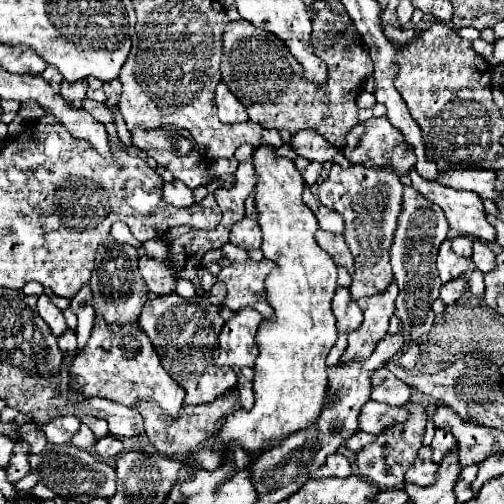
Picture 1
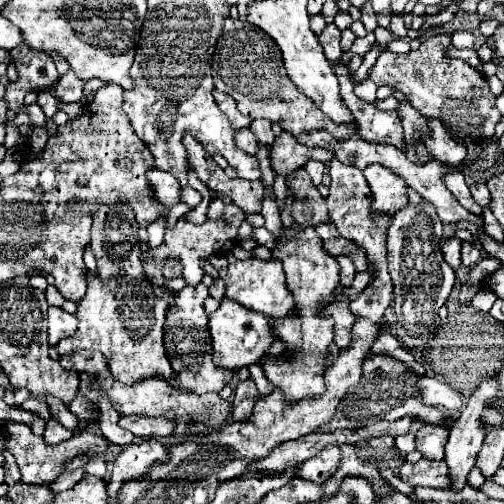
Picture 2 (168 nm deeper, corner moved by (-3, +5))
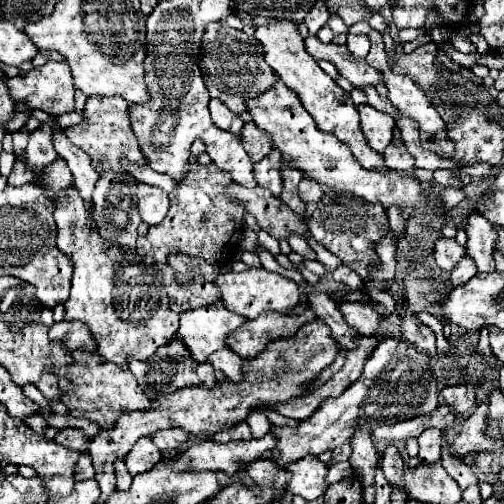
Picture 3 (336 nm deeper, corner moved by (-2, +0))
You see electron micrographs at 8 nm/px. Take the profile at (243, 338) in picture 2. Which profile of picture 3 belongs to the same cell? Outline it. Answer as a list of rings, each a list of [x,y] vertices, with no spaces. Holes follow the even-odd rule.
[[[223,303],[179,313],[177,337],[183,341],[191,357],[199,363],[207,361],[207,355],[225,347],[225,337],[243,325],[243,317],[223,309]]]

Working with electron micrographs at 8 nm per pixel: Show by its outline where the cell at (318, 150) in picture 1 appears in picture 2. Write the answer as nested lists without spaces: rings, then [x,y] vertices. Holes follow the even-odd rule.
[[[282,132],[280,136],[276,136],[272,144],[270,162],[278,174],[286,176],[288,172],[304,166],[310,160],[310,154],[312,154],[312,148],[300,144],[292,134]]]

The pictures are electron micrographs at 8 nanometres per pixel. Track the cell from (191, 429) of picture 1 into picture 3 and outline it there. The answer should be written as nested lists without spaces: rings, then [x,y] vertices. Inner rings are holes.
[[[85,353],[83,361],[75,361],[69,367],[61,367],[55,371],[55,375],[59,377],[59,393],[67,411],[73,417],[97,421],[103,431],[111,429],[115,417],[119,417],[121,413],[141,411],[151,405],[151,401],[147,401],[147,395],[143,395],[135,377],[127,369],[119,369],[97,353]]]

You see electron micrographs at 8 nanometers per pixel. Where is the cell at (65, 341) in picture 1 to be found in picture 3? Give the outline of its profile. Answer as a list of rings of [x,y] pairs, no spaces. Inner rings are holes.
[[[117,461],[117,463],[115,463],[115,473],[117,473],[117,489],[119,489],[119,491],[127,491],[127,489],[131,487],[133,477],[131,477],[131,473],[127,471],[127,467],[125,467],[123,461]]]

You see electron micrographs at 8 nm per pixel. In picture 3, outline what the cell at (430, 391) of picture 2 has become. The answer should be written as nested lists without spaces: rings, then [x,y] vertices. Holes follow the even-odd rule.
[[[461,383],[461,385],[453,385],[453,387],[445,387],[441,391],[441,397],[447,401],[447,405],[457,409],[457,413],[471,411],[477,405],[473,383]]]

